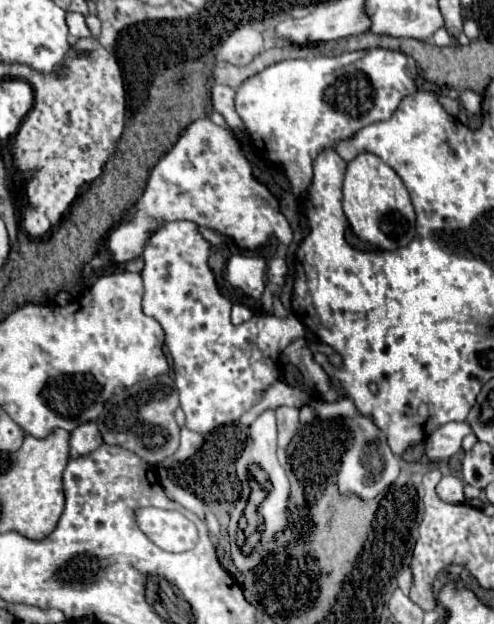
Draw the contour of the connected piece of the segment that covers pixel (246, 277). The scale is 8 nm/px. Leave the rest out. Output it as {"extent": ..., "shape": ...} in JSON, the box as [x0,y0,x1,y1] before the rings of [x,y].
{"extent":[227,255,267,301],"shape":[[[233,255],[227,263],[227,281],[259,301],[265,291],[265,267],[267,261],[263,257]]]}

